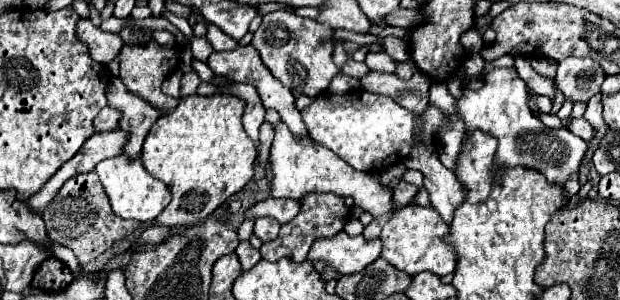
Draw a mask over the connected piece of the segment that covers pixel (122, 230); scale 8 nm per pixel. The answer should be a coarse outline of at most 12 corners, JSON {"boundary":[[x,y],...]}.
{"boundary":[[95,171],[65,181],[45,207],[55,243],[81,265],[141,223],[111,211]]}

